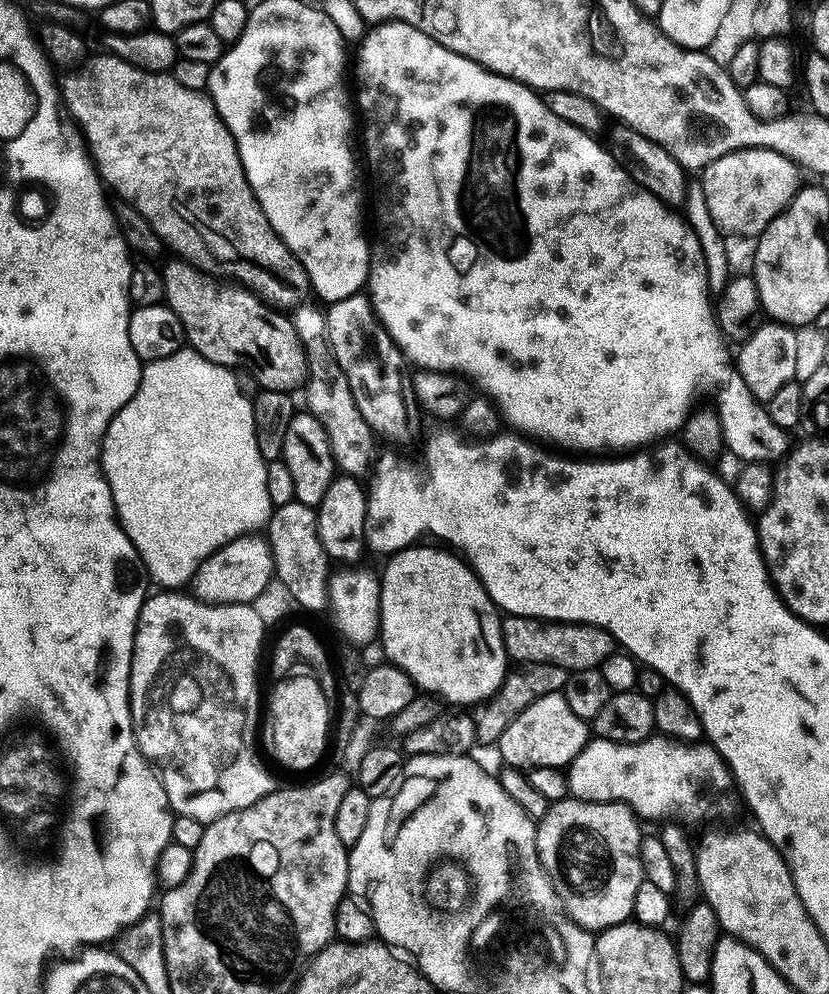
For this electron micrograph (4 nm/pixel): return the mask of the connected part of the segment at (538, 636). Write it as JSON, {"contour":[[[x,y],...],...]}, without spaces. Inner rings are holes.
{"contour":[[[505,615],[500,621],[500,629],[509,661],[524,664],[553,664],[562,666],[568,674],[591,668],[599,669],[603,661],[610,658],[618,648],[616,641],[606,629],[593,624],[570,624],[538,620],[534,616]]]}

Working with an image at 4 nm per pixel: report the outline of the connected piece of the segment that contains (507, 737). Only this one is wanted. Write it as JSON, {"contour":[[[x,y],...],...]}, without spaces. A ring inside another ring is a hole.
{"contour":[[[555,692],[531,703],[503,731],[502,738],[496,743],[496,748],[500,750],[504,760],[502,762],[511,768],[521,770],[540,767],[564,768],[572,763],[589,738],[589,725],[572,712],[563,693]]]}

